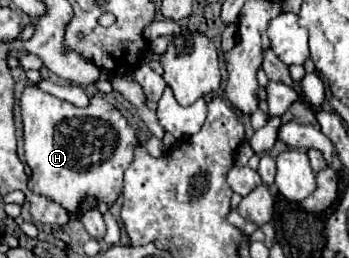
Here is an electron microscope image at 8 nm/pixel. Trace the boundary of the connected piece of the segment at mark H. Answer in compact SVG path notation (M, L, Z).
M28 85L20 97L20 113L24 123L26 163L32 169L30 189L34 193L48 195L52 201L62 205L68 213L76 213L80 201L88 195L108 205L112 205L118 199L118 195L122 193L122 173L130 167L134 159L134 147L138 139L126 117L116 107L112 107L102 95L94 95L90 99L90 105L82 109L46 91L40 91L34 85Z

